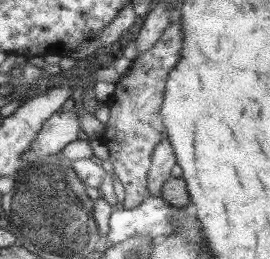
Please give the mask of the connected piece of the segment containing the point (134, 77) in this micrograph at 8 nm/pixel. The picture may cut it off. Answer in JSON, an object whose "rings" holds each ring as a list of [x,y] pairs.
{"rings":[[[175,19],[174,22],[169,22],[150,50],[136,55],[131,60],[129,70],[121,81],[115,83],[114,91],[106,101],[109,119],[104,125],[100,139],[109,148],[109,162],[124,187],[124,201],[120,205],[123,208],[135,208],[148,196],[146,175],[151,168],[151,154],[155,146],[167,138],[167,129],[160,114],[163,92],[168,73],[172,72],[180,60],[180,48],[183,48],[183,27],[180,20]]]}

